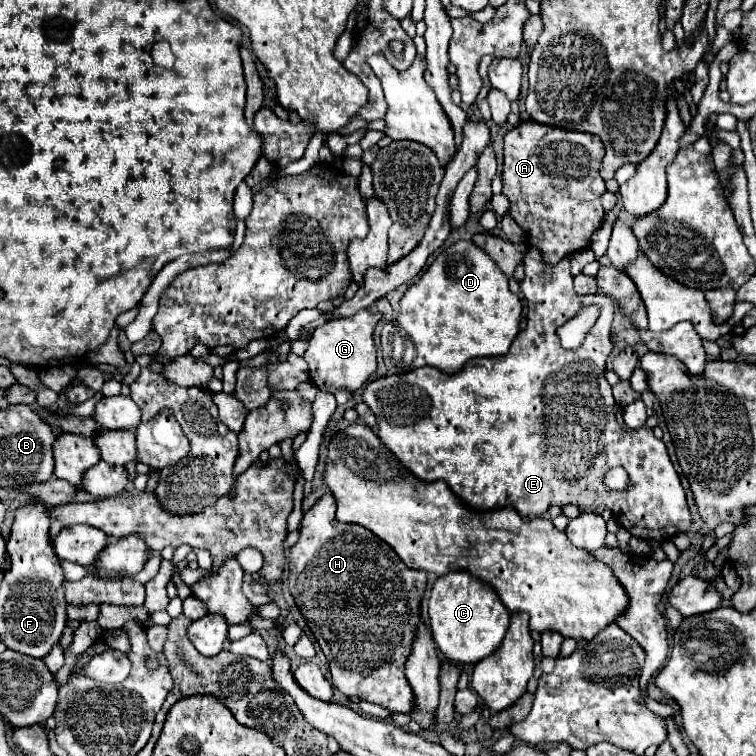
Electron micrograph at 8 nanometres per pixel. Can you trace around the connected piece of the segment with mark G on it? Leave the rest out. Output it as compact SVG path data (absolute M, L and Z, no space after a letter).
M364 309L348 319L334 319L316 327L312 333L310 345L304 353L308 363L308 375L316 383L318 389L334 393L344 387L348 391L360 389L368 377L376 371L376 347L374 347L374 327L378 323L378 315L370 309Z

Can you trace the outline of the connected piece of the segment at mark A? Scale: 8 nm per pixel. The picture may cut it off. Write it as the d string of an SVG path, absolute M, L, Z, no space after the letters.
M532 119L504 135L502 193L510 199L510 217L528 233L528 245L542 251L546 265L588 249L590 235L602 225L600 197L606 193L598 173L602 157L604 143L600 137L544 127Z

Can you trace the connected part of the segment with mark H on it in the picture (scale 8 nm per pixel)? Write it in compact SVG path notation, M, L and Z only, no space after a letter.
M328 491L302 517L300 539L290 549L290 593L308 621L310 631L320 643L332 673L332 683L344 695L358 695L362 701L390 709L390 713L410 715L414 707L414 691L404 675L404 659L414 639L416 623L420 621L420 601L426 589L426 573L404 567L388 543L376 539L354 523L340 523L336 517L336 499Z

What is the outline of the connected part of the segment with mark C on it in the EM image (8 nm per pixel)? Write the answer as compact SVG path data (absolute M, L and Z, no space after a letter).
M452 571L436 579L428 601L428 617L438 651L442 651L444 657L454 663L478 663L482 657L494 653L510 623L510 611L504 607L504 603L500 603L496 591L492 591L492 587L488 587L484 581L468 575L468 571Z

